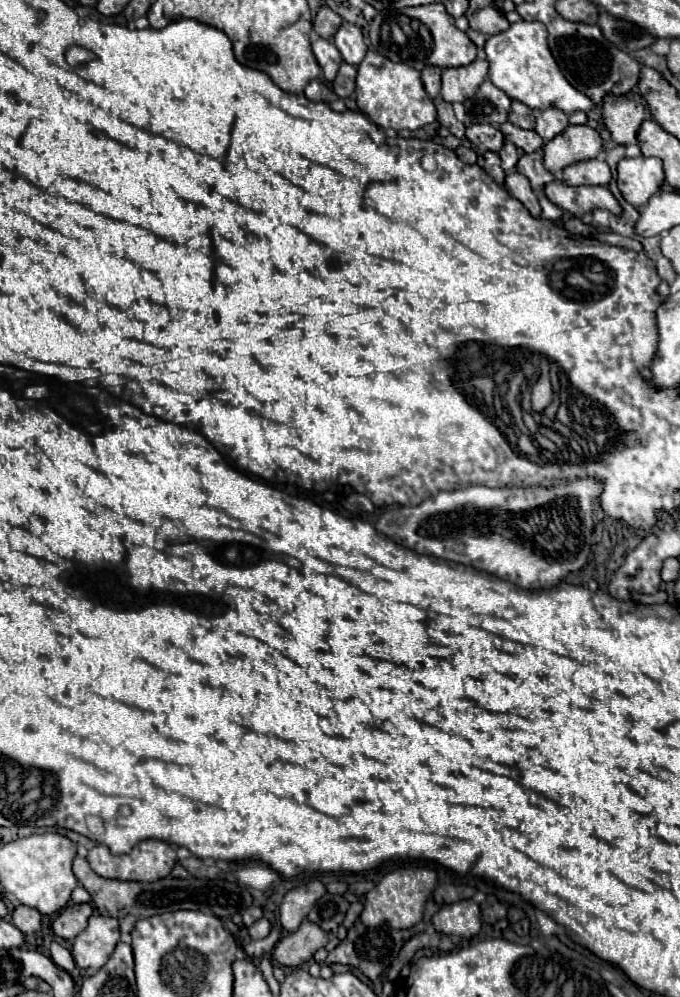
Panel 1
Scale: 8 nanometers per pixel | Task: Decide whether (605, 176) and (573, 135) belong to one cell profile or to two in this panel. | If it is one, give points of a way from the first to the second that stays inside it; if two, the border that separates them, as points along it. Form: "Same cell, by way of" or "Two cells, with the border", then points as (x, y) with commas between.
Two cells, with the border (561, 177), (562, 171), (567, 166), (570, 166), (571, 164), (574, 164), (575, 162), (581, 160), (588, 160), (597, 157), (598, 155), (602, 154)

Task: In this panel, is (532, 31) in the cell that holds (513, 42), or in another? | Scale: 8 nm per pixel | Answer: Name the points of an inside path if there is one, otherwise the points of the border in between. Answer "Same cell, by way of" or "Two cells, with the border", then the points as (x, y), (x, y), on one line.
Same cell, by way of (521, 45)

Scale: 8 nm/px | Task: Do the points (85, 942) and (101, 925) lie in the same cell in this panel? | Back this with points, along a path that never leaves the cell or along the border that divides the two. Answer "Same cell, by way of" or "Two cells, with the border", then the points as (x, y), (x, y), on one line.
Same cell, by way of (92, 934)

